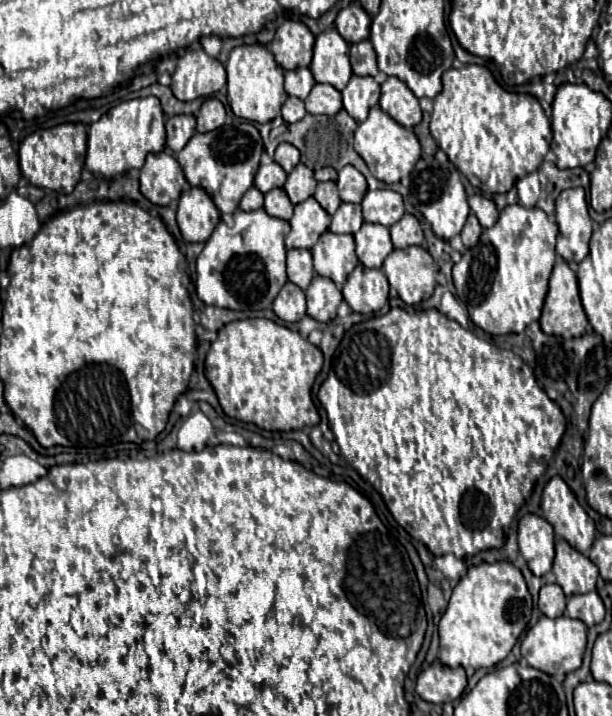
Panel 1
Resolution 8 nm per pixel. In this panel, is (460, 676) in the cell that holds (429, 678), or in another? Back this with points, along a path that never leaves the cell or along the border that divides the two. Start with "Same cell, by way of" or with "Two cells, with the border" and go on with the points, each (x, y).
Same cell, by way of (440, 685), (451, 675)

